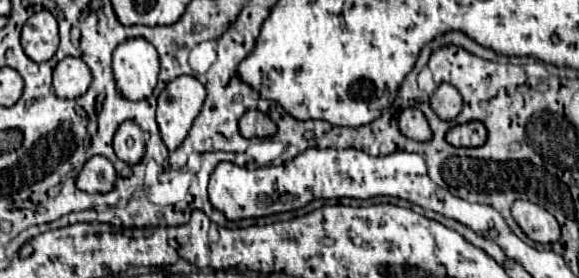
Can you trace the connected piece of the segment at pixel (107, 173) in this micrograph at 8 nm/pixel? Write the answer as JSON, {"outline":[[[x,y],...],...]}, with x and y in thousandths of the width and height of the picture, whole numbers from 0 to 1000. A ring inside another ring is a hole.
{"outline":[[[168,558],[143,594],[133,637],[133,673],[147,694],[188,694],[199,673],[199,644],[202,622],[195,586],[185,565]]]}

